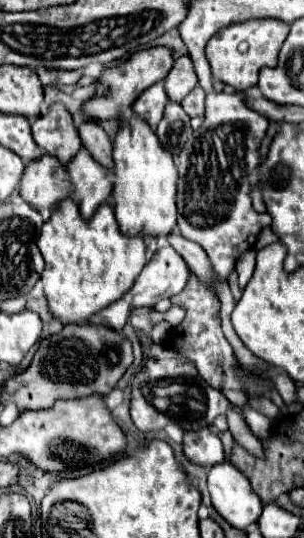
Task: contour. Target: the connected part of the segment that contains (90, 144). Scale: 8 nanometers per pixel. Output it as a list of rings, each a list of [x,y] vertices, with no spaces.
[[[85,122],[79,126],[79,136],[85,150],[107,170],[113,170],[113,144],[105,130],[95,122]]]

